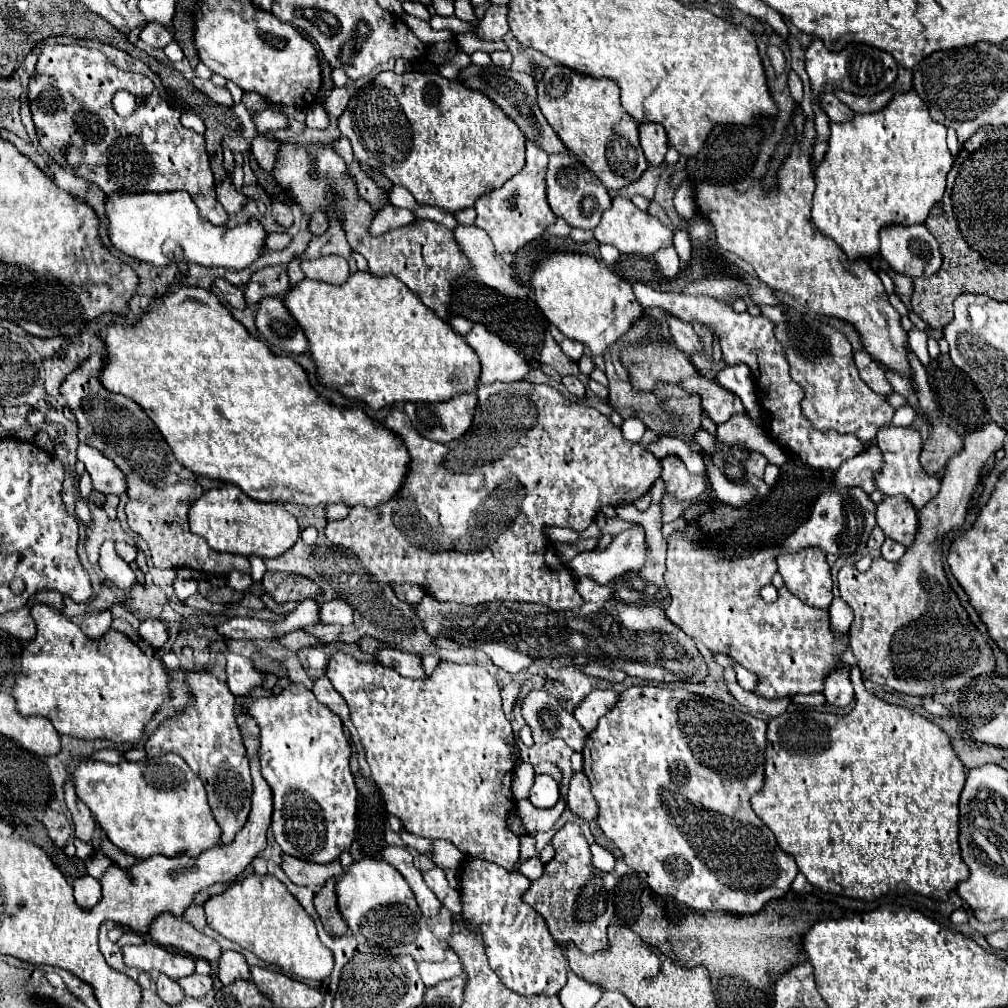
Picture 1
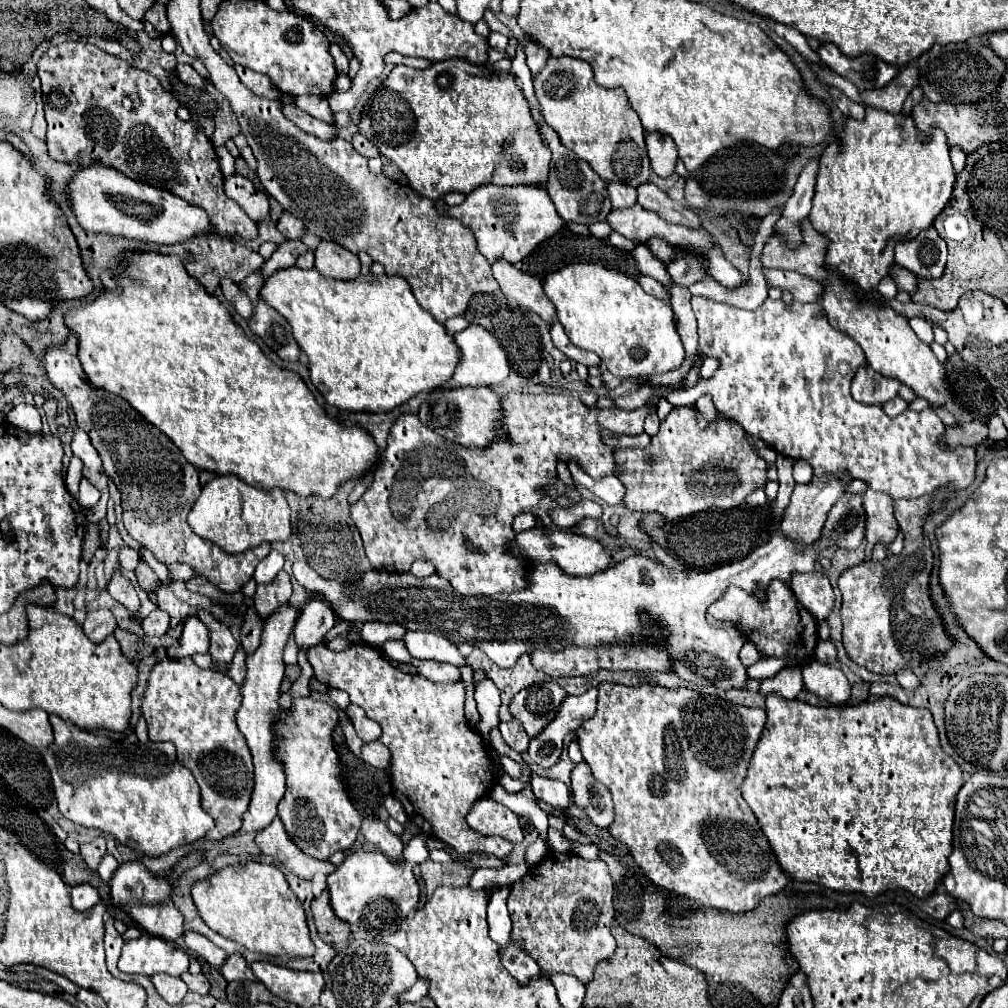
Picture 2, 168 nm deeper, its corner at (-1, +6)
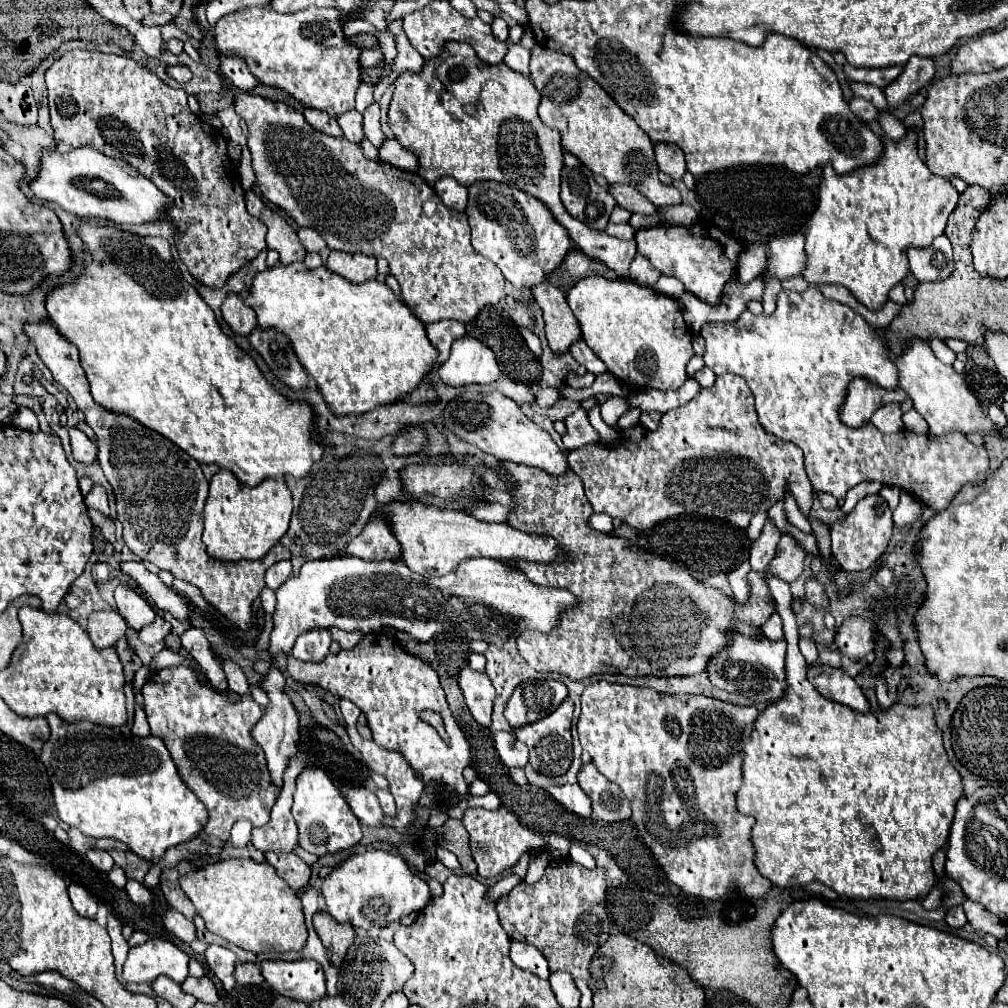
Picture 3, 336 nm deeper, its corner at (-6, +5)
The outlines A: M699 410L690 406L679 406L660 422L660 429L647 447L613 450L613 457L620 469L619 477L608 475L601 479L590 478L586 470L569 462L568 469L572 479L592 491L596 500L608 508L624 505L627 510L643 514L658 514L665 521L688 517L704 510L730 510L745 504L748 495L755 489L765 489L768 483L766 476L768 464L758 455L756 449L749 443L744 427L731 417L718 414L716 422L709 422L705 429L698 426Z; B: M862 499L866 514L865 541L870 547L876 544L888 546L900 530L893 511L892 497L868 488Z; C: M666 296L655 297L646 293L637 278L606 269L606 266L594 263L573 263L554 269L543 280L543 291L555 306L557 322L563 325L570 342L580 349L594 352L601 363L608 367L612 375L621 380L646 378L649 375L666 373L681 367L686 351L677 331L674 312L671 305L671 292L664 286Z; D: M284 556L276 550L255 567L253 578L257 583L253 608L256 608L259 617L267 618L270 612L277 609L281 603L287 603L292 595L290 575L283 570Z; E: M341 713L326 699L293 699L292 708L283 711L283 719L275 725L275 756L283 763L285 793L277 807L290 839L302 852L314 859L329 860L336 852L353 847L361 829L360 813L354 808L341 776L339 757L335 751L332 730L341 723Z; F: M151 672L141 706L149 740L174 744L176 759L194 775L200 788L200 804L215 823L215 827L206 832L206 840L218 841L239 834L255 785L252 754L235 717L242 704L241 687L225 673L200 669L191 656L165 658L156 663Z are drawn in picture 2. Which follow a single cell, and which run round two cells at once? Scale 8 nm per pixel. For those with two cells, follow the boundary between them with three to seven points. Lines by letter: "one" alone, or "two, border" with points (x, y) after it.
A: two, border (618, 477), (624, 490), (623, 503)
B: one
C: one
D: two, border (282, 570), (269, 582), (257, 584)
E: one
F: one

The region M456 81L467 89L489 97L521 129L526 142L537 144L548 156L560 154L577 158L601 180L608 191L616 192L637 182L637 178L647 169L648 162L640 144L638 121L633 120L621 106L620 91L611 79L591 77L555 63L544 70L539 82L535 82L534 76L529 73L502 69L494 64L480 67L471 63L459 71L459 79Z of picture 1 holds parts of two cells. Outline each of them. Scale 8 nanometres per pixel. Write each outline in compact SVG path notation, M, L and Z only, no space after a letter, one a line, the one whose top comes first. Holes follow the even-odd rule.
M471 63L469 67L465 67L465 69L459 71L459 79L456 81L464 85L464 87L467 87L467 89L472 89L489 97L521 129L526 142L537 144L541 150L548 153L548 156L554 154L572 156L567 146L564 145L561 138L558 137L553 127L549 125L547 120L545 120L545 116L540 111L536 98L536 82L534 76L529 75L529 73L511 71L510 68L502 69L494 64L488 67L480 67Z
M555 63L536 82L536 98L545 120L572 156L591 170L608 191L616 192L637 182L647 169L638 121L621 106L620 91L611 79L591 77Z

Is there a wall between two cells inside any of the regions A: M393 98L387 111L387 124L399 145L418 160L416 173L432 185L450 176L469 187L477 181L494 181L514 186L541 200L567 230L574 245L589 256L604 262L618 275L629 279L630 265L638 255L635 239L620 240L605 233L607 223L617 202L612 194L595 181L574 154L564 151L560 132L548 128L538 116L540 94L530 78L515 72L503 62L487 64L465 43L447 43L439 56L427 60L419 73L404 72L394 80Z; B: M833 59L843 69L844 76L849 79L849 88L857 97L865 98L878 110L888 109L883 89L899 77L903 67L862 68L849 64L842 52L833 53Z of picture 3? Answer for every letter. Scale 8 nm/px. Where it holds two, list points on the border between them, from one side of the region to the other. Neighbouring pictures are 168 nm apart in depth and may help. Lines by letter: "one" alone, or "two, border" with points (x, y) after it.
A: two, border (564, 151), (559, 178), (559, 199), (562, 205), (574, 217), (588, 227), (604, 231)
B: two, border (849, 81), (870, 83), (882, 89)

